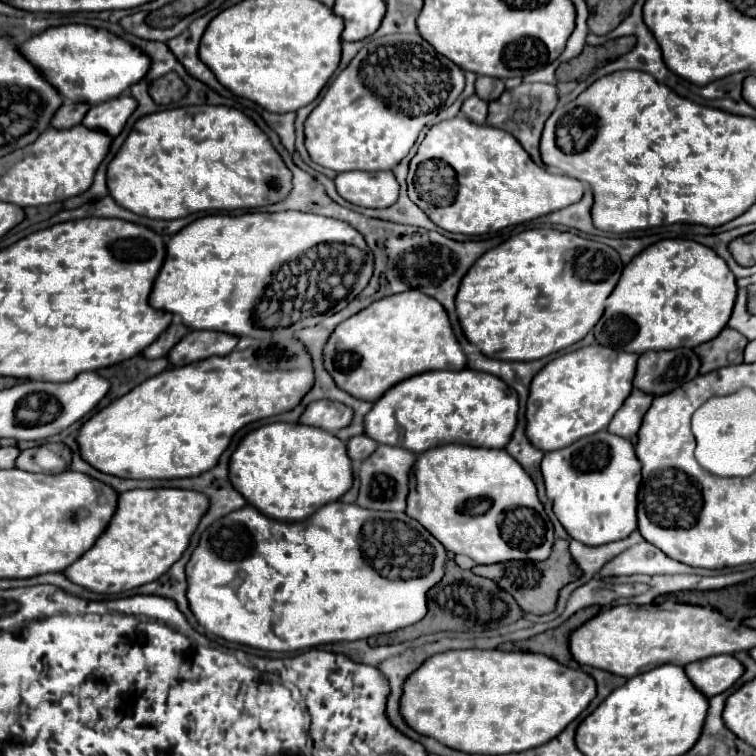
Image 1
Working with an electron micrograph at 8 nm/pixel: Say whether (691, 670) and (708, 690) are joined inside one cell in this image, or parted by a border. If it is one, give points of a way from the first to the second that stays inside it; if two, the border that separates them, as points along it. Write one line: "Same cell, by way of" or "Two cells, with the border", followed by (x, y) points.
Same cell, by way of (702, 680)

